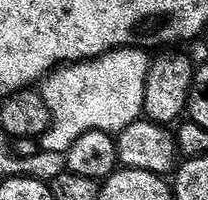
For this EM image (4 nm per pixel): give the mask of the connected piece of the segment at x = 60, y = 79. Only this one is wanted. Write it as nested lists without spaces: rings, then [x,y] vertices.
[[[137,47],[118,48],[107,53],[98,62],[100,71],[90,80],[84,67],[78,64],[59,65],[50,78],[43,77],[38,93],[48,107],[51,116],[51,128],[48,137],[52,138],[52,146],[47,151],[63,151],[80,134],[90,130],[100,130],[118,136],[123,130],[143,117],[145,86],[148,78],[149,63],[131,64],[145,55],[143,49]]]

